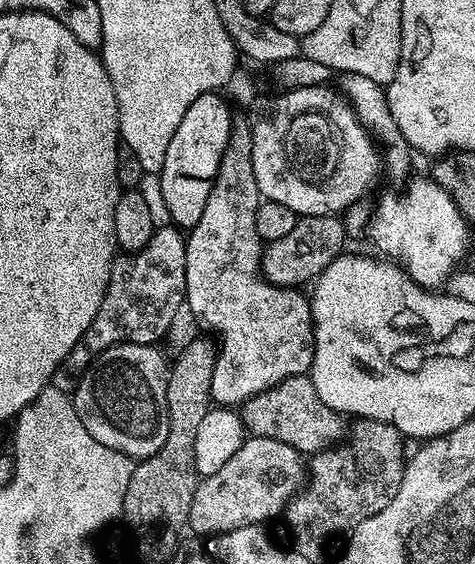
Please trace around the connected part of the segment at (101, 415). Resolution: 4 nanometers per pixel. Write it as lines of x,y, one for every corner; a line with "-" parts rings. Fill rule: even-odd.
123,342
106,348
80,375
71,400
86,431
108,448
121,450
133,460
148,458
167,440
168,375
166,362
155,345

